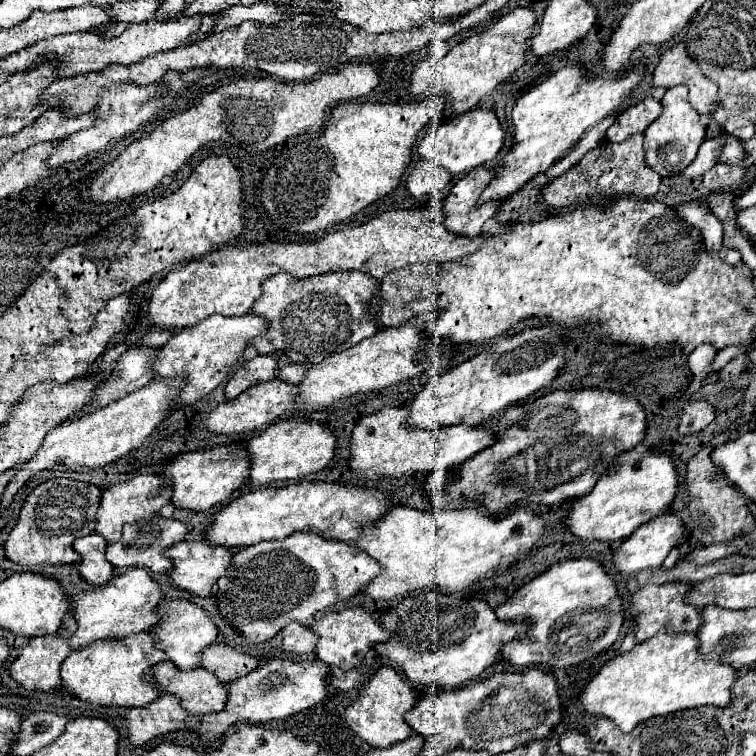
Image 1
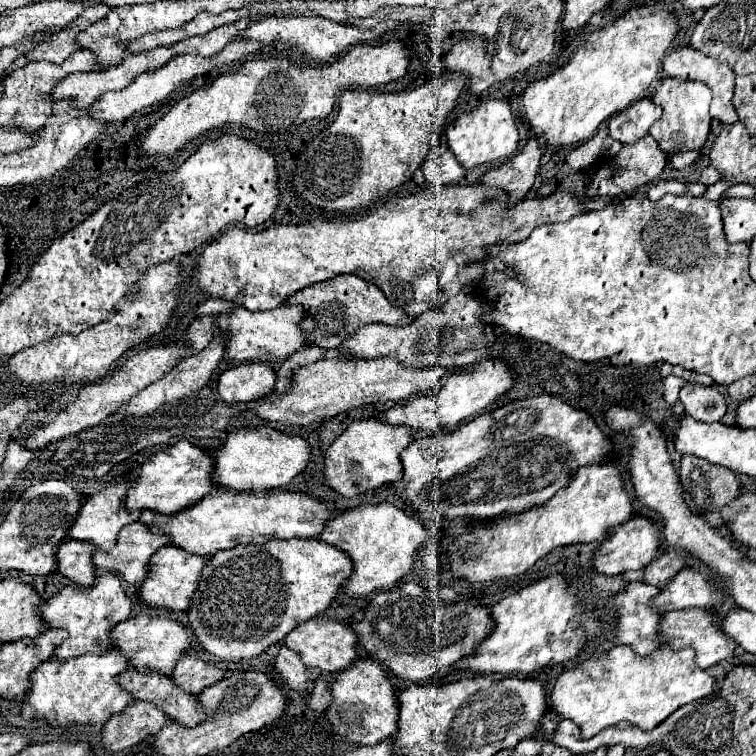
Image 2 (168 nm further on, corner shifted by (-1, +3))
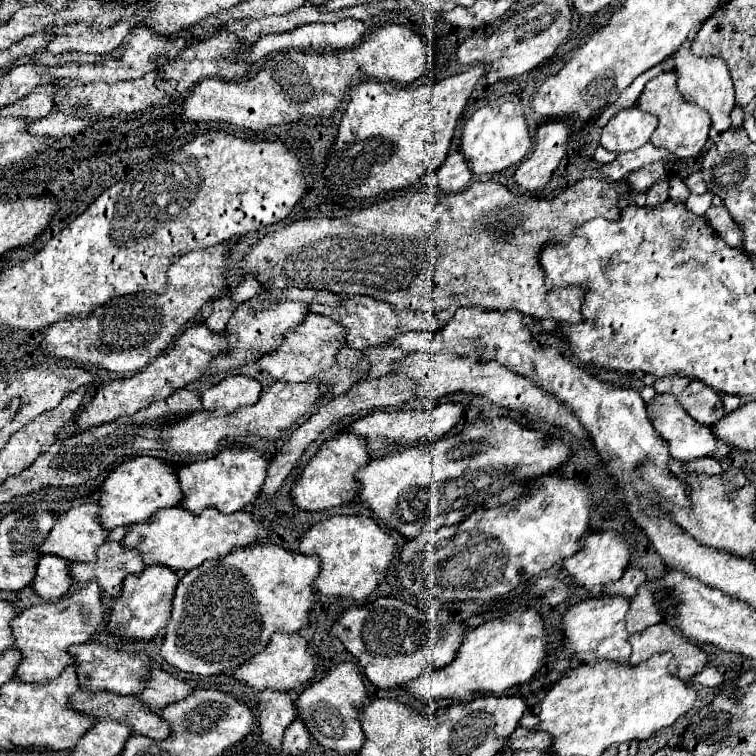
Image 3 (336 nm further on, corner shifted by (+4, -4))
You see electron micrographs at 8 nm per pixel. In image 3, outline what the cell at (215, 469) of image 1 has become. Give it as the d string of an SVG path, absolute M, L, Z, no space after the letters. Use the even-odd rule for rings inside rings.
M140 456L122 462L116 470L112 470L102 482L102 494L98 500L98 522L106 530L114 530L116 526L130 526L136 522L148 520L156 510L170 508L180 502L180 484L176 480L176 470L158 458Z

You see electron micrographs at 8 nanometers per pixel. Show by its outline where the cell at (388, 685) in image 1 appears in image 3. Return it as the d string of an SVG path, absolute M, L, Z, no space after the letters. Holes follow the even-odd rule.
M344 662L332 666L324 678L304 688L304 692L294 700L296 716L304 722L308 732L322 744L324 748L336 750L340 754L358 752L364 744L364 732L358 722L358 708L368 700L366 686L362 682L362 674L356 664Z

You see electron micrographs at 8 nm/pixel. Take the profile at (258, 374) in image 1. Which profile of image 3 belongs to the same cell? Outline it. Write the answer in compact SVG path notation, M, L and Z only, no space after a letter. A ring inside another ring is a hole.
M230 376L202 394L202 406L206 410L226 408L228 412L234 412L240 406L256 404L256 400L260 398L260 390L262 386L254 378Z

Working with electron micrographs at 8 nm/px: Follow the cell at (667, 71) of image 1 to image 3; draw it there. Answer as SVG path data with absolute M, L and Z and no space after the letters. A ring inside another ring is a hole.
M690 52L674 54L676 74L678 74L678 90L696 106L704 108L712 118L712 128L716 132L726 132L730 128L730 112L734 108L734 84L728 66L720 58L696 58Z

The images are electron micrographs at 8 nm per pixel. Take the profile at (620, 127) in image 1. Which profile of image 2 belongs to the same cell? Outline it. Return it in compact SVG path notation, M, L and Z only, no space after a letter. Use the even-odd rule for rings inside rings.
M641 99L613 115L609 121L609 135L621 143L633 143L641 139L641 135L649 133L649 127L661 117L661 107L651 99Z

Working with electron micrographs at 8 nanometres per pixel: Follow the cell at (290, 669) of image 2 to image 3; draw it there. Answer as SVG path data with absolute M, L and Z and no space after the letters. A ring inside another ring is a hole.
M262 692L258 698L260 740L266 746L280 748L284 730L296 720L294 700L288 692Z

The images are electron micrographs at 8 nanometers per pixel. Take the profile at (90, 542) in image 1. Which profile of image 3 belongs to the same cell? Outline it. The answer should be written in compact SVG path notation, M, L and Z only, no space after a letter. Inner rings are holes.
M48 554L48 556L38 558L36 576L30 586L44 600L58 600L68 592L72 582L74 580L68 572L68 562Z

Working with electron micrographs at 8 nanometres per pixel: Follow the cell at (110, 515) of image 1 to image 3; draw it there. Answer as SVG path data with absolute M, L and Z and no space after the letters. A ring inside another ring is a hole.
M82 504L82 506L70 508L64 514L58 514L50 534L46 536L44 544L40 546L40 552L60 556L68 562L92 562L92 560L96 560L96 548L100 544L104 544L106 536L108 536L108 530L104 530L96 522L96 512L98 512L98 504Z

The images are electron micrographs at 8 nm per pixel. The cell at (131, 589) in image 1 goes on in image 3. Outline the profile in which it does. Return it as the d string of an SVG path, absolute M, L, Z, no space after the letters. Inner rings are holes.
M88 582L82 590L62 596L54 602L44 602L22 610L10 624L14 636L14 648L22 654L22 662L16 670L16 678L26 684L38 684L56 678L72 660L68 660L66 650L72 644L88 642L106 624L106 612L100 602L100 586Z

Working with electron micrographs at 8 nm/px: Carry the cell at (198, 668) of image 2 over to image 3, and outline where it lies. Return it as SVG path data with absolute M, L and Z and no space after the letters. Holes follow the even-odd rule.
M152 668L146 688L138 692L136 698L152 712L158 712L164 706L182 700L190 692L192 692L192 686L188 682L176 680L174 676L170 676L170 672L164 672L160 668Z

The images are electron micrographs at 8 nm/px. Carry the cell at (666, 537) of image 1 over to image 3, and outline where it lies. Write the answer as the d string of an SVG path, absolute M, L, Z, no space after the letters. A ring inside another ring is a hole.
M592 532L582 538L582 548L574 556L566 558L562 568L568 572L570 578L574 578L578 586L592 590L616 582L622 576L622 572L628 568L628 562L630 562L630 550L624 536L616 532Z

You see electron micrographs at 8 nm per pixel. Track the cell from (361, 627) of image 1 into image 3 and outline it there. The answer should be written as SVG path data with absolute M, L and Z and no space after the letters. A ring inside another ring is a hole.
M274 632L268 646L252 656L248 662L238 666L232 676L236 682L242 682L254 690L280 690L280 692L292 692L296 688L302 688L310 684L310 680L316 676L316 664L318 658L308 652L308 644L298 634L282 634Z

